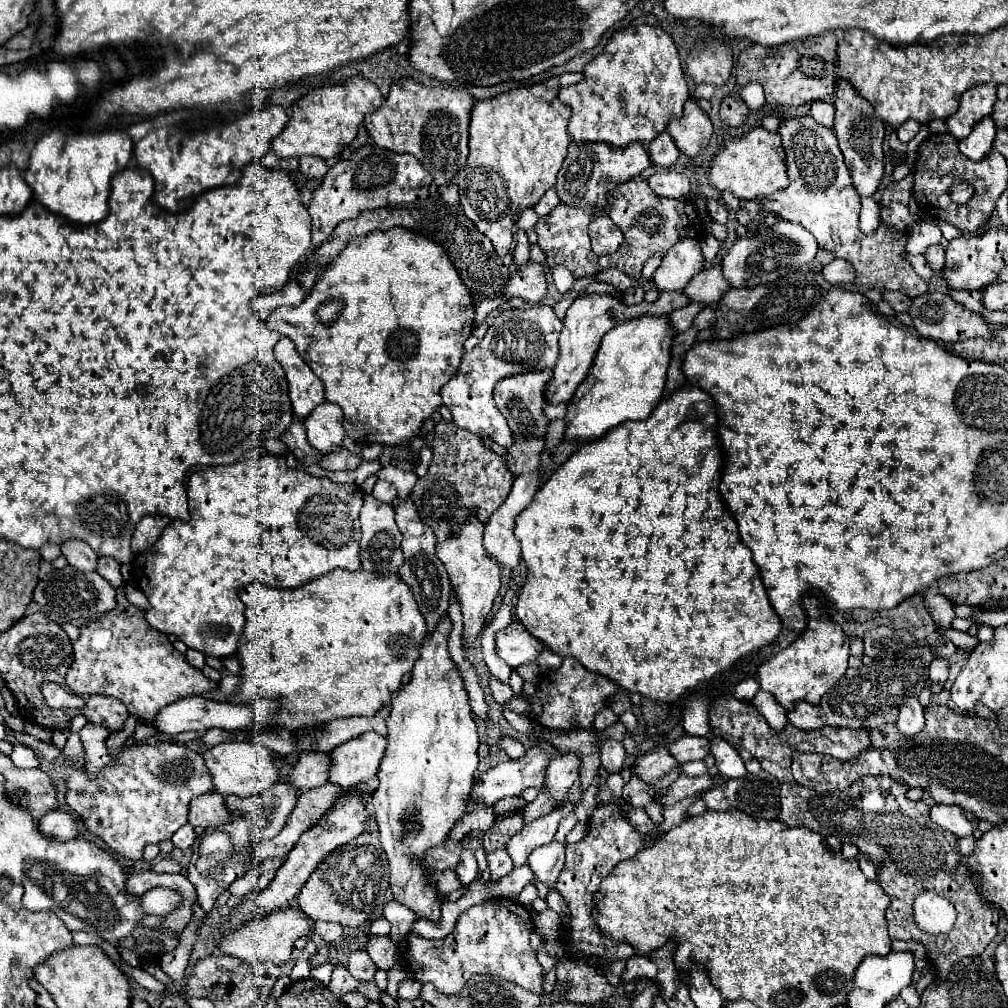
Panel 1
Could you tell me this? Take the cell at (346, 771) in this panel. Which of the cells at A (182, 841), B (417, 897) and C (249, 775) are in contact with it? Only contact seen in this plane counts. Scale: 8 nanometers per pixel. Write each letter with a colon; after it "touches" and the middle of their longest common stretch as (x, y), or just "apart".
A: apart
B: touches (381, 759)
C: apart

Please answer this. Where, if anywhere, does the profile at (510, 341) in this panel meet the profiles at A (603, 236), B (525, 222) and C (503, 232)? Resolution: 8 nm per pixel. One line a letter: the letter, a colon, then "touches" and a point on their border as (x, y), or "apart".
A: apart
B: apart
C: apart

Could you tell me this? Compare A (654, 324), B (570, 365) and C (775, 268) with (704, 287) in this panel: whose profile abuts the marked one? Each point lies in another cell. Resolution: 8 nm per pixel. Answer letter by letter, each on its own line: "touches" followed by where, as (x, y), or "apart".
A: apart
B: touches (687, 295)
C: touches (725, 276)

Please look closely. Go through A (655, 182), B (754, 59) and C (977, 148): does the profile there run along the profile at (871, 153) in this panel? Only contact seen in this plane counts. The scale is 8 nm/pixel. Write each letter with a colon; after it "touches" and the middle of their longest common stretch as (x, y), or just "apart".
A: apart
B: touches (834, 91)
C: apart

